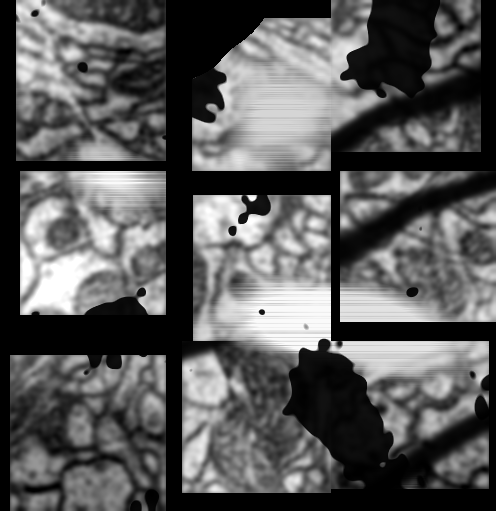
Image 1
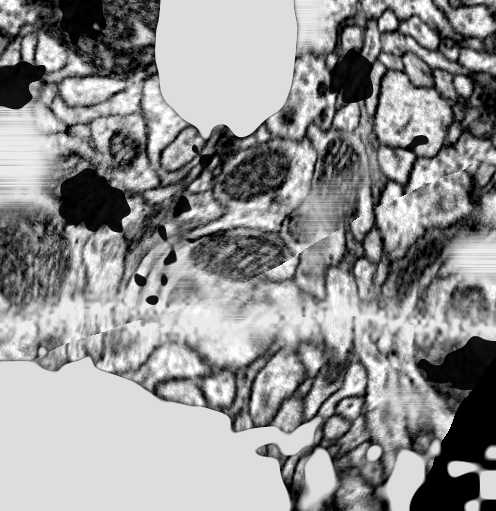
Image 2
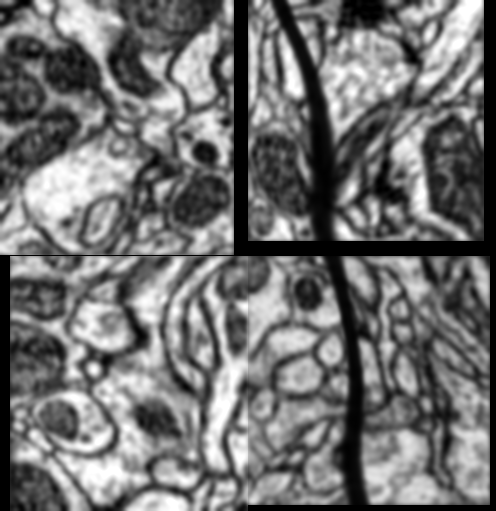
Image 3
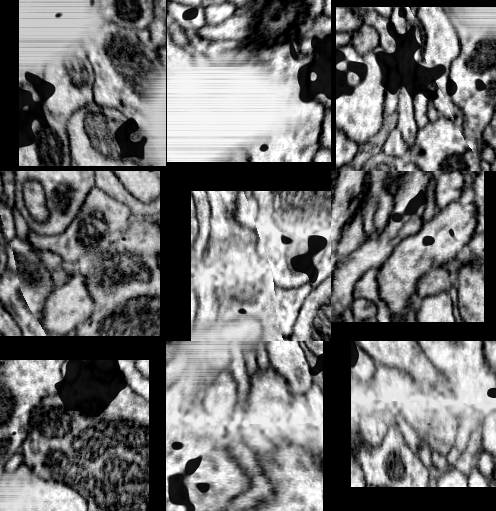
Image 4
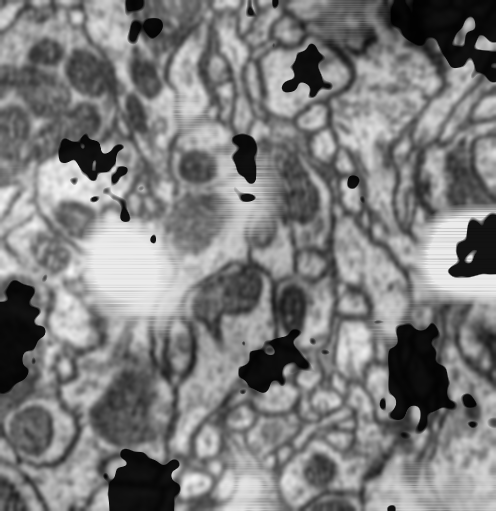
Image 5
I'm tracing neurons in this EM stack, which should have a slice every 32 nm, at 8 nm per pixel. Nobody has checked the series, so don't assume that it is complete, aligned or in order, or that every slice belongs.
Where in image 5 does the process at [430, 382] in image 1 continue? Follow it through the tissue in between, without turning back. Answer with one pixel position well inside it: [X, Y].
[216, 70]

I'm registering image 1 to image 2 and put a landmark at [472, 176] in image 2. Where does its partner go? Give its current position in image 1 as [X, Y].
[85, 399]

